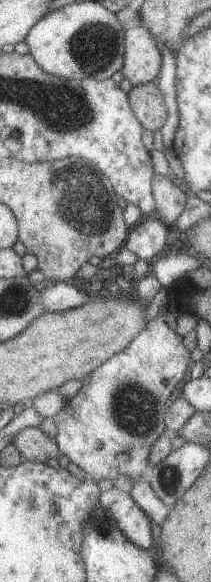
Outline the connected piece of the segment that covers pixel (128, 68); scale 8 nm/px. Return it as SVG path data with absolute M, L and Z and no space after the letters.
M142 26L125 29L121 73L132 86L152 82L159 74L161 55L157 44Z

